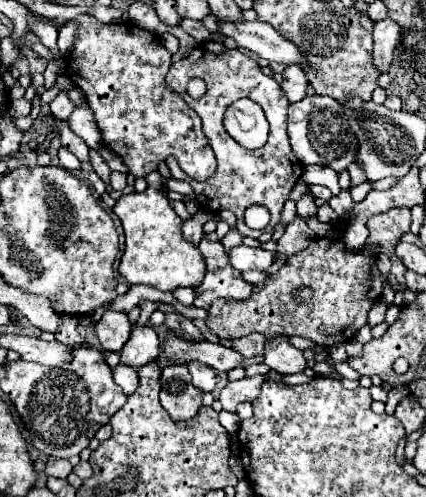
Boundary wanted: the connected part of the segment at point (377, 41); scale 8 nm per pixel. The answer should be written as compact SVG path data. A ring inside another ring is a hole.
M386 18L382 22L376 22L374 26L374 64L376 68L384 74L388 72L392 58L394 58L394 50L400 44L400 28L398 24L394 24L394 20Z

